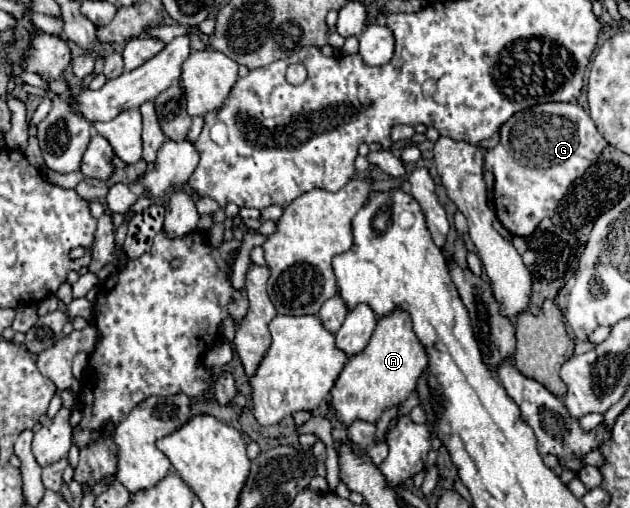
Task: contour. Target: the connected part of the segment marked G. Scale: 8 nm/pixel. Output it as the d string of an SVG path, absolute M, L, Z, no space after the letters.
M547 102L537 104L529 110L513 114L501 126L501 140L495 148L491 148L485 156L485 168L495 176L493 200L495 200L495 214L499 222L513 234L513 236L529 236L543 218L551 218L569 190L569 186L591 166L599 160L603 148L607 148L607 140L597 132L591 116L587 110L575 102Z

